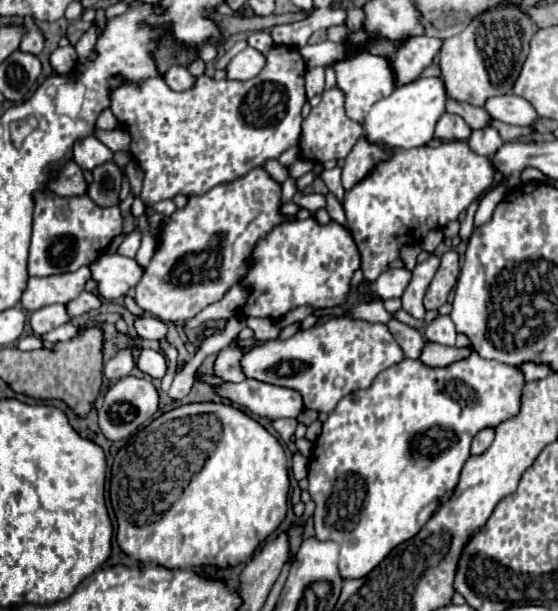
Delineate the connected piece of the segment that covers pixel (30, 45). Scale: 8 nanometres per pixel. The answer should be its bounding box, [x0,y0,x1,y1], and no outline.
[19,17,43,55]

